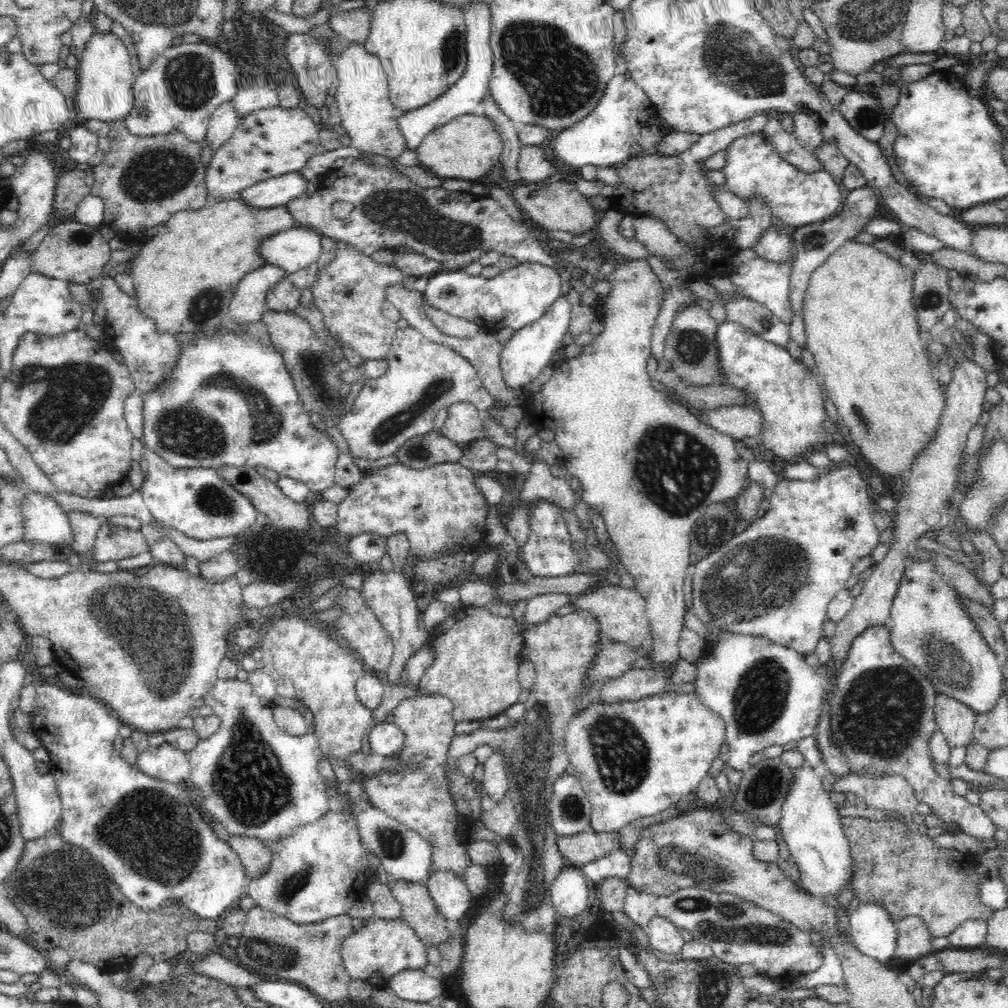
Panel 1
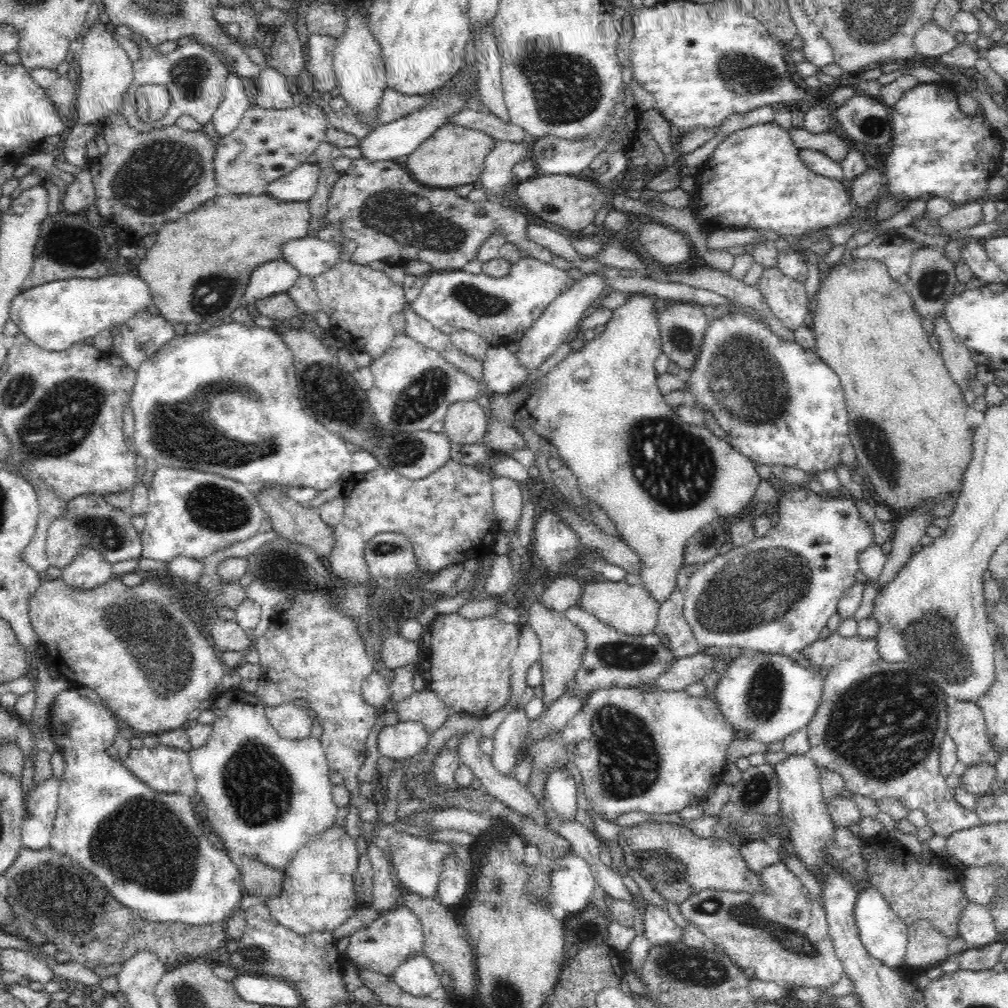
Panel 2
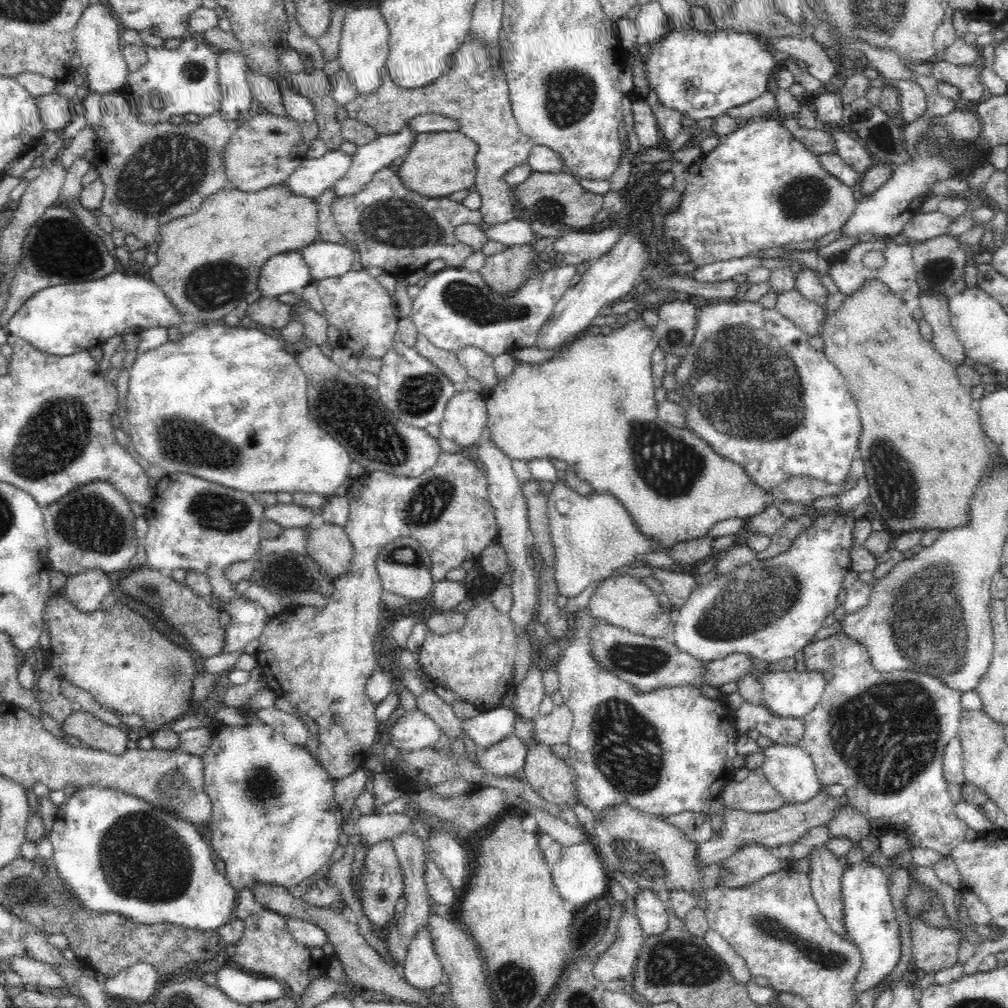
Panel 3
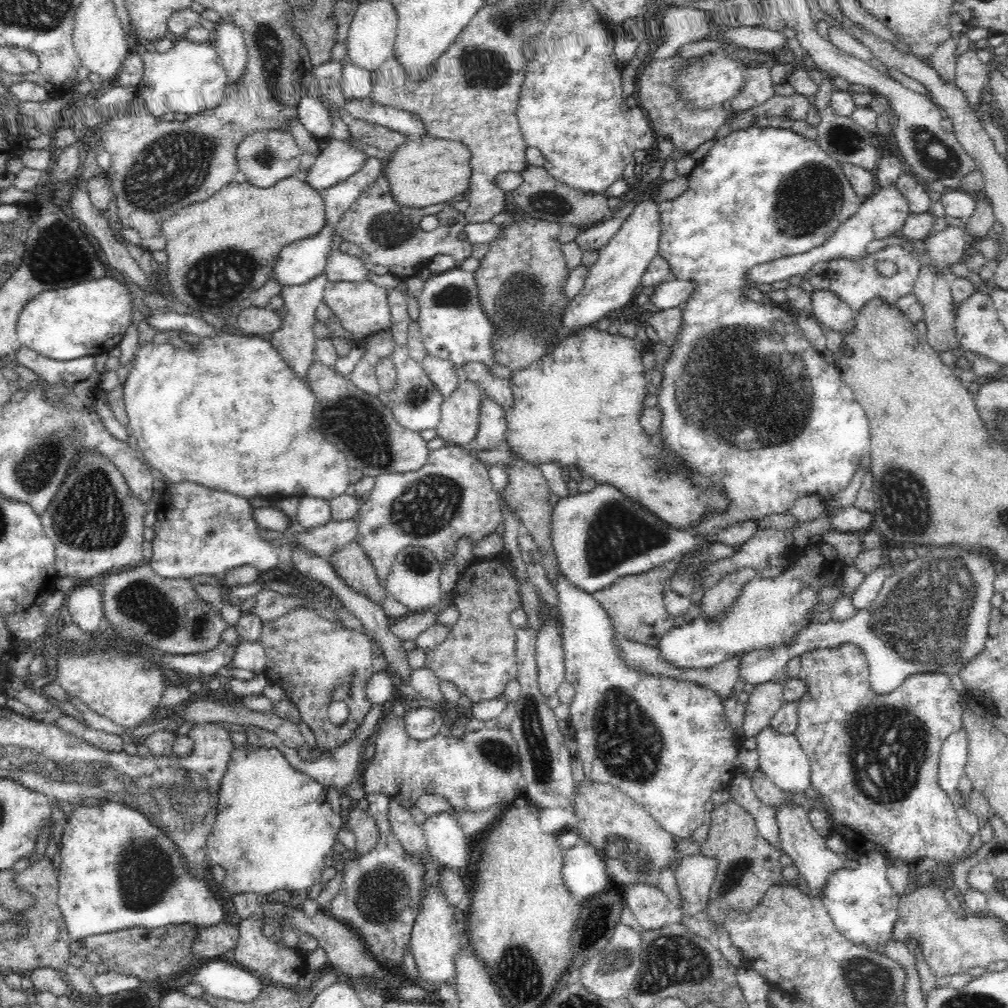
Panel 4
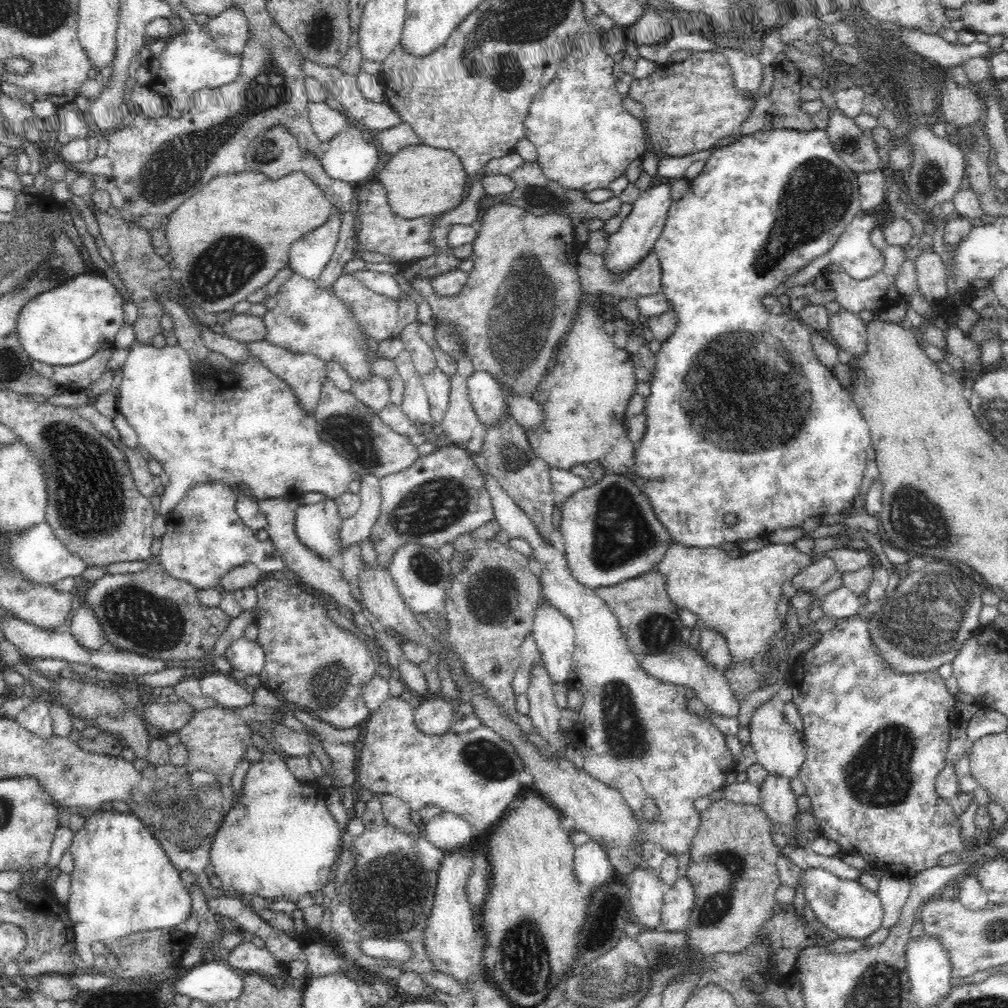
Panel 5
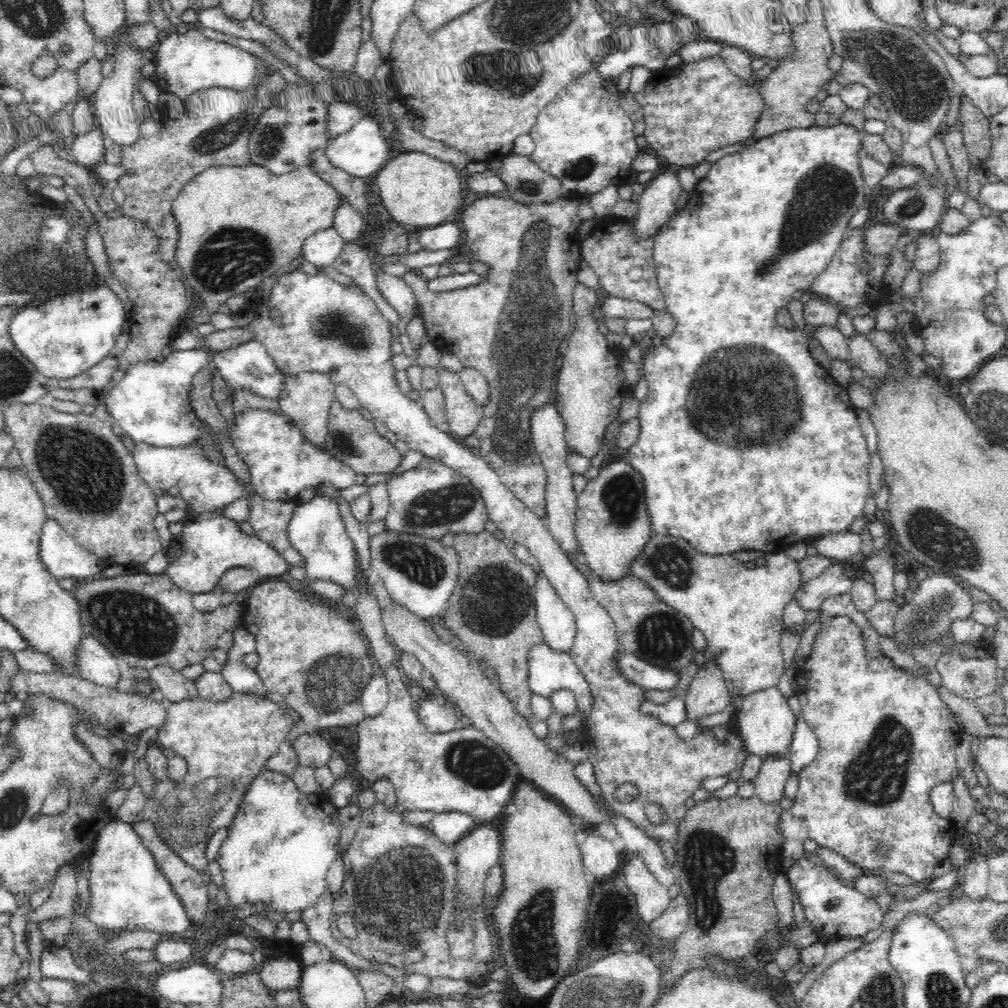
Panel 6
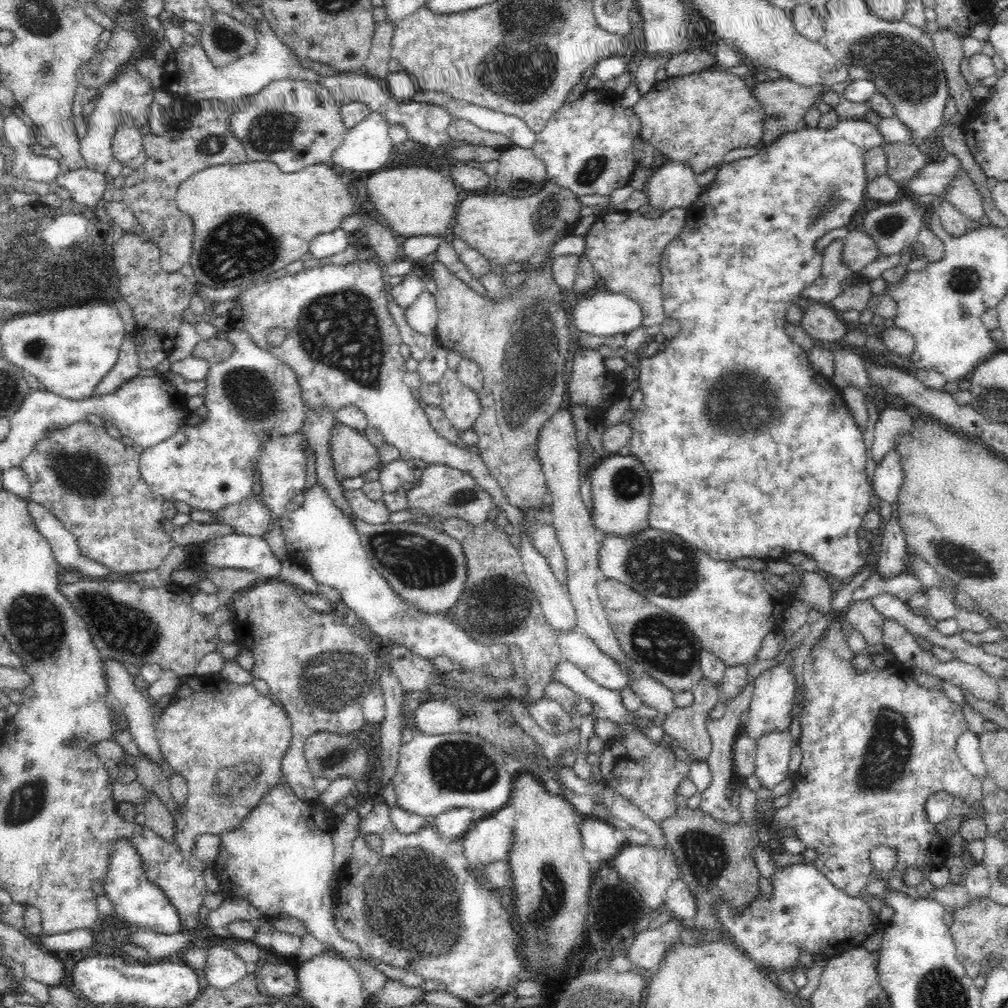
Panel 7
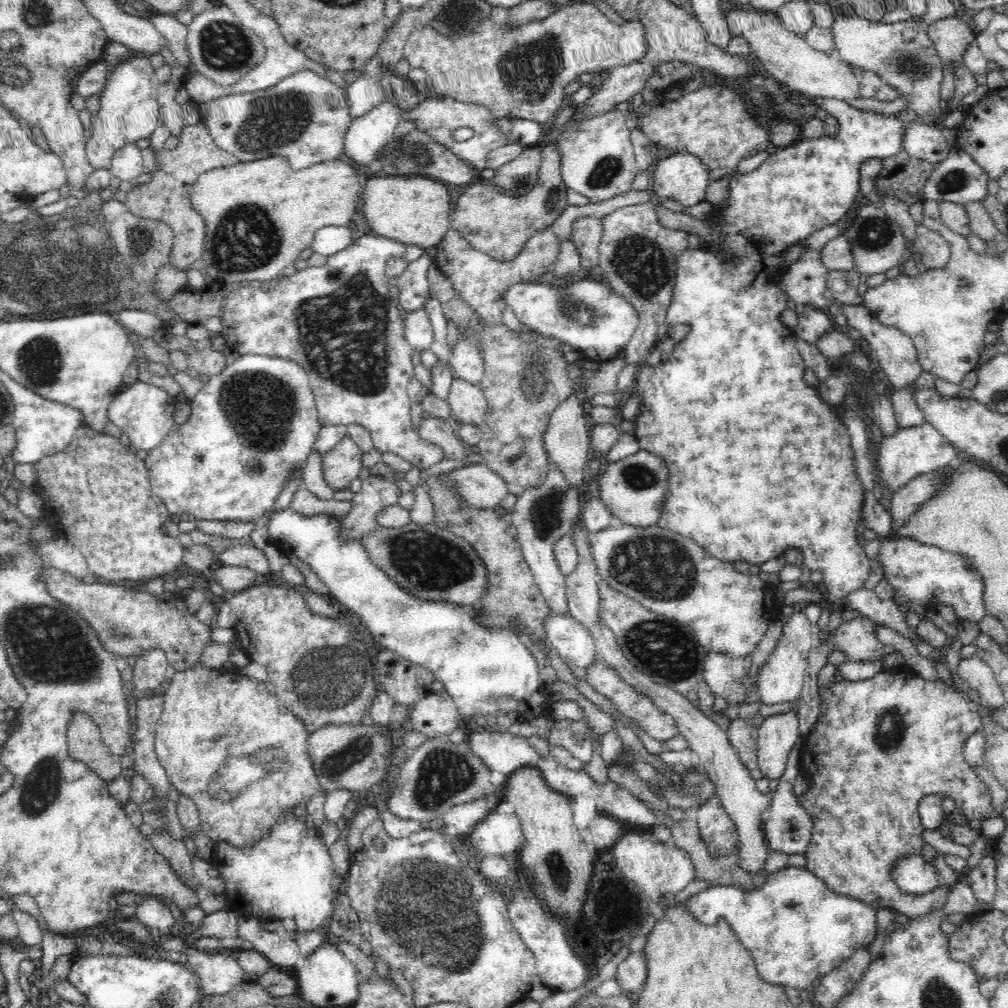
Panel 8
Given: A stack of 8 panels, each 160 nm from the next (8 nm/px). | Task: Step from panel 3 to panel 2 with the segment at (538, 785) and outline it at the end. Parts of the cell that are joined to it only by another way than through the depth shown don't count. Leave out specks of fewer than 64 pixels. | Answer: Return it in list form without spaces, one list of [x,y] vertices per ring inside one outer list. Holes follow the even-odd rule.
[[[566,768],[553,770],[546,777],[546,802],[556,811],[562,822],[576,820],[576,792],[578,788],[574,783],[574,777]]]

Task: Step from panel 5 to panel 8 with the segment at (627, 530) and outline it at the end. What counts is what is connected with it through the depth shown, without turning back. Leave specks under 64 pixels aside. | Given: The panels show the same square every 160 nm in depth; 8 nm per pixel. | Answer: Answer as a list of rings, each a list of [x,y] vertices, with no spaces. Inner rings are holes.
[[[640,449],[624,460],[607,464],[604,474],[600,475],[598,494],[617,519],[617,524],[648,527],[656,525],[660,520],[669,479],[670,470],[666,461],[654,453]]]

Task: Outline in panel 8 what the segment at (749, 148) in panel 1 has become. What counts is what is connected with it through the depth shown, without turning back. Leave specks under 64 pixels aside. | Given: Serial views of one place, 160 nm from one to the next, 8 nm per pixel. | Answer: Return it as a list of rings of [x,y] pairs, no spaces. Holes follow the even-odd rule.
[[[835,98],[806,99],[807,102],[818,104],[819,108],[826,110],[829,116],[834,116],[839,122],[838,134],[834,137],[824,136],[815,140],[802,140],[794,146],[783,147],[777,152],[768,154],[766,162],[762,162],[756,170],[742,174],[740,171],[728,178],[729,200],[727,207],[723,209],[714,207],[708,214],[708,223],[716,227],[724,235],[724,250],[728,254],[716,252],[706,244],[706,248],[696,248],[690,244],[676,260],[676,284],[672,292],[672,302],[667,310],[665,322],[669,325],[690,325],[689,334],[676,343],[672,355],[667,362],[661,362],[657,366],[649,366],[645,362],[639,366],[637,373],[638,392],[642,397],[641,411],[635,420],[635,439],[640,443],[640,448],[658,455],[666,461],[670,470],[669,484],[666,490],[666,498],[662,504],[662,514],[658,525],[660,527],[677,532],[696,544],[702,545],[710,555],[732,563],[736,560],[746,560],[750,564],[766,562],[772,557],[779,557],[785,550],[796,548],[804,555],[805,566],[811,570],[819,570],[823,573],[823,582],[828,589],[827,598],[822,605],[832,606],[834,602],[844,598],[845,594],[858,590],[864,586],[864,582],[870,578],[870,559],[864,552],[864,546],[859,543],[856,535],[856,526],[861,519],[866,490],[858,481],[858,475],[853,467],[853,452],[851,440],[846,424],[838,419],[836,407],[824,403],[820,399],[818,388],[806,385],[804,372],[806,364],[794,342],[794,331],[781,323],[781,312],[787,308],[787,294],[779,287],[781,278],[789,271],[789,267],[781,268],[781,252],[789,246],[801,244],[809,234],[815,230],[823,229],[829,224],[837,224],[844,214],[848,213],[850,206],[856,200],[859,188],[859,168],[861,164],[872,158],[888,158],[894,156],[903,149],[906,132],[904,120],[898,119],[895,114],[876,114],[858,110],[844,100]]]

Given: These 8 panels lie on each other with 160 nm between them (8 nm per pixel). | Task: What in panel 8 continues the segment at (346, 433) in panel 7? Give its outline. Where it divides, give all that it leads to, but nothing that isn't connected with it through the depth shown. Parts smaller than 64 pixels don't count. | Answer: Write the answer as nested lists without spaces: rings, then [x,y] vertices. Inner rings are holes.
[[[346,435],[336,446],[326,452],[322,458],[324,479],[330,489],[340,491],[349,489],[351,483],[359,478],[362,468],[363,452]]]

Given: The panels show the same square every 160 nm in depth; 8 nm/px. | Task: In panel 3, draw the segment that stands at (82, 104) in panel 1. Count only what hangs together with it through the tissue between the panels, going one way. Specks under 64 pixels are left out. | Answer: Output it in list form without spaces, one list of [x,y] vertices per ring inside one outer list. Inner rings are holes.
[[[101,3],[89,5],[73,30],[75,52],[80,56],[81,66],[85,67],[84,74],[88,77],[88,87],[92,93],[104,96],[116,92],[127,81],[129,68],[122,52],[124,44],[120,42],[120,32],[118,19],[109,6]]]

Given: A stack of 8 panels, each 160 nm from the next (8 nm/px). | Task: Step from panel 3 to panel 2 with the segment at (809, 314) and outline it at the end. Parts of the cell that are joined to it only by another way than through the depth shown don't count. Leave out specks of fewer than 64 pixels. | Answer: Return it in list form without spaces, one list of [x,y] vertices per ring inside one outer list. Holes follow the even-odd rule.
[[[767,267],[757,285],[776,318],[791,331],[804,325],[814,300],[810,303],[804,283],[786,276],[778,267]]]

